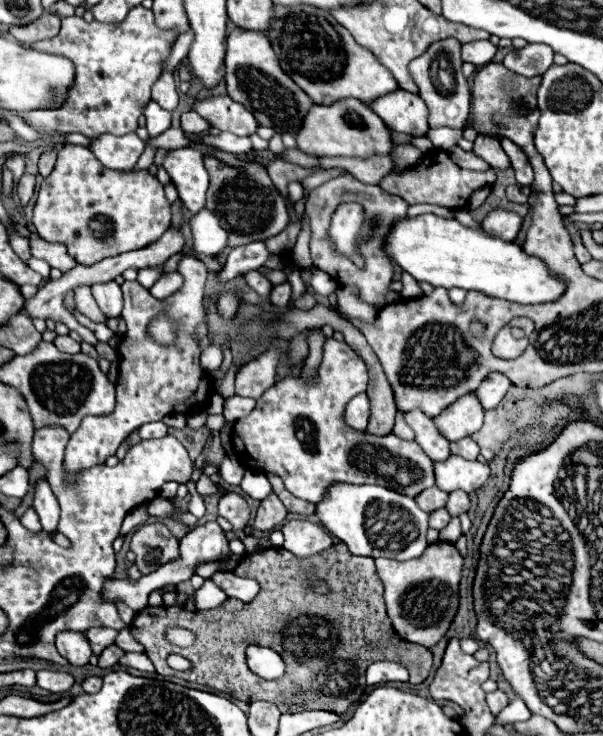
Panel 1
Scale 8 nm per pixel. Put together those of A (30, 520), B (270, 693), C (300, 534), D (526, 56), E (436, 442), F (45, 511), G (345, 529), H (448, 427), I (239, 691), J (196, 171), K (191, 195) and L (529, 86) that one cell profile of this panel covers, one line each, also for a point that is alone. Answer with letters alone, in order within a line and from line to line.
A
B I
C
D
E
F
G
H
J K
L

